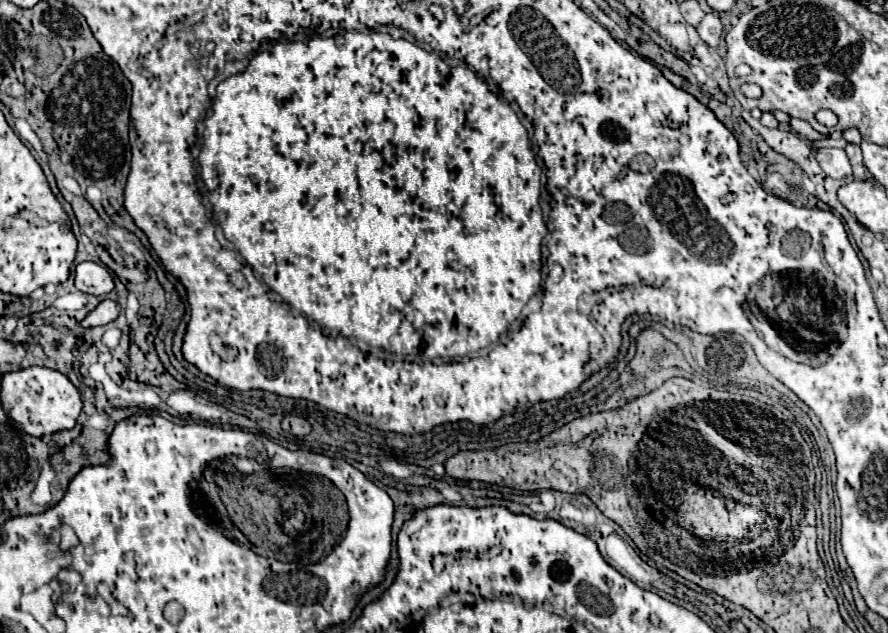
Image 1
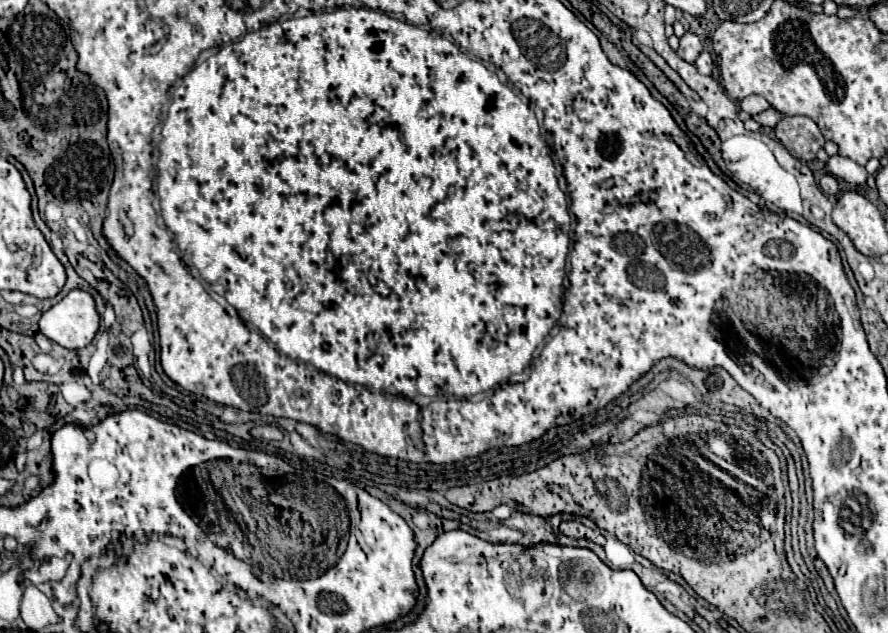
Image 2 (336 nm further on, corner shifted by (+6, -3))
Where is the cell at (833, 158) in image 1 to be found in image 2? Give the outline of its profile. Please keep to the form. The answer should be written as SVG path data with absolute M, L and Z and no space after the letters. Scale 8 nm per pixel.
M824 174L824 176L820 178L820 188L822 188L822 192L828 194L828 196L836 196L836 194L840 192L838 182L836 182L836 178L834 178L832 174Z

